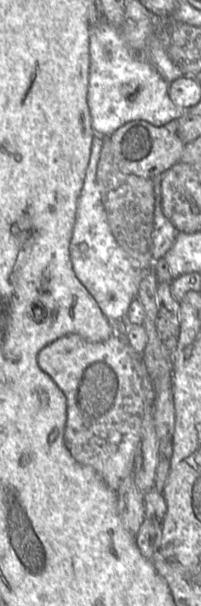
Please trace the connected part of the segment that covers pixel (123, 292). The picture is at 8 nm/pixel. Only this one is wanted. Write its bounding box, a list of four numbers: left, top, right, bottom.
[69,134,153,324]

